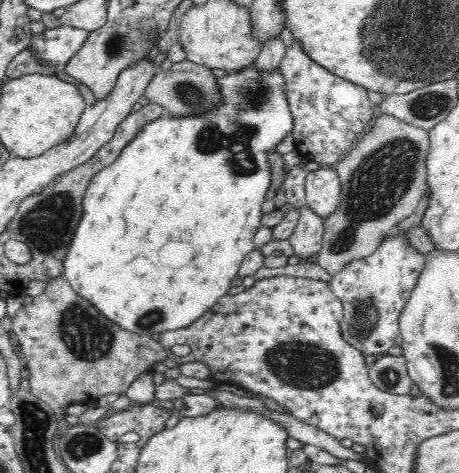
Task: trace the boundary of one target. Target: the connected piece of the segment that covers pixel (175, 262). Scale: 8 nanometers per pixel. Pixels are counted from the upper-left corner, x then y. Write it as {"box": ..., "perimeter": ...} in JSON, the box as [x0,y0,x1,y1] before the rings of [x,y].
{"box":[61,65,292,336],"perimeter":[[[250,65],[243,70],[228,73],[227,76],[219,78],[219,89],[223,91],[225,97],[223,106],[215,108],[205,116],[189,118],[185,115],[185,118],[173,118],[167,115],[149,122],[128,145],[125,145],[112,163],[98,170],[89,179],[81,198],[81,218],[61,259],[61,278],[65,278],[65,282],[69,283],[69,287],[79,298],[88,302],[99,314],[103,314],[119,328],[137,335],[150,336],[189,326],[205,314],[221,295],[227,293],[231,280],[238,275],[244,256],[254,247],[254,236],[262,226],[261,206],[271,186],[271,169],[267,152],[274,150],[275,146],[290,134],[292,120],[281,87],[278,68],[273,74],[258,74]]]}

